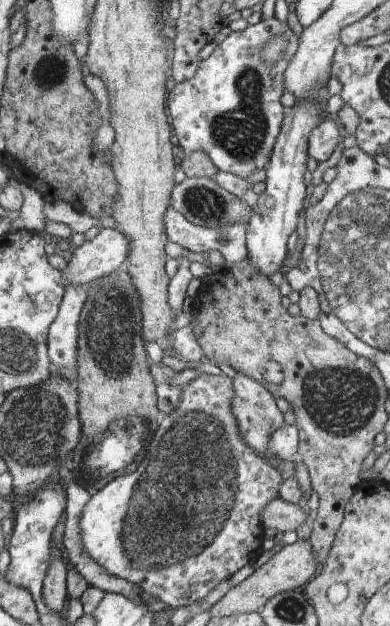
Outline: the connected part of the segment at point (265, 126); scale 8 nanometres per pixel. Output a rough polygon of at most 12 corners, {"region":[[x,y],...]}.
{"region":[[232,32],[168,108],[178,144],[264,170],[288,61]]}

